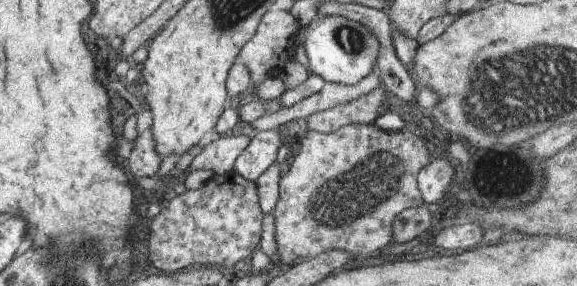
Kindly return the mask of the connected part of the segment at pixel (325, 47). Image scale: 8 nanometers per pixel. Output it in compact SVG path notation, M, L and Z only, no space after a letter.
M317 17L311 20L307 25L302 26L300 29L300 34L295 36L296 40L293 42L293 46L295 45L298 40L303 40L303 48L305 49L305 54L307 58L307 65L306 70L309 70L309 75L317 75L320 76L326 83L339 83L340 85L356 85L361 78L365 78L371 71L376 69L375 60L377 60L377 49L378 44L377 40L375 39L375 36L369 31L365 25L361 25L361 23L358 23L356 21L351 21L348 19L345 19L343 17Z

